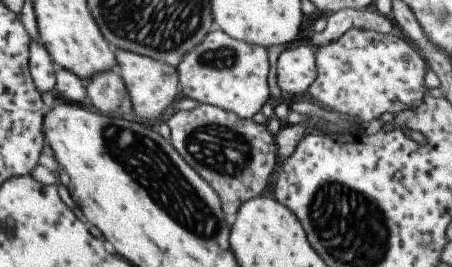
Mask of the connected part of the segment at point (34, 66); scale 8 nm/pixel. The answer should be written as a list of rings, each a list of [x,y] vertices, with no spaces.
[[[29,40],[28,70],[33,85],[39,92],[54,92],[55,69],[46,49],[36,41]]]

